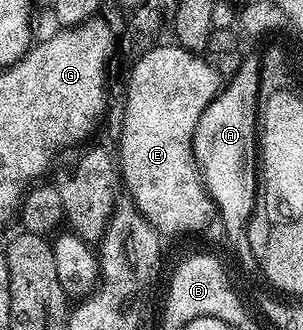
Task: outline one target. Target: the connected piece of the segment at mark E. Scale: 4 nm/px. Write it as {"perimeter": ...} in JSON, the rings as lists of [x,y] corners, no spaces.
{"perimeter":[[[175,42],[163,44],[160,48],[151,48],[135,65],[131,68],[131,77],[127,80],[127,96],[123,100],[123,129],[119,133],[117,140],[119,140],[119,168],[121,171],[122,181],[127,184],[131,190],[133,202],[135,206],[147,217],[147,221],[155,228],[155,231],[160,234],[166,232],[197,232],[202,233],[208,223],[217,216],[217,209],[215,201],[212,200],[211,195],[207,193],[207,187],[203,184],[203,178],[199,175],[199,163],[195,161],[195,151],[193,150],[193,138],[197,130],[197,122],[201,118],[203,111],[209,106],[211,99],[219,93],[221,87],[221,79],[215,73],[215,68],[211,64],[206,64],[203,61],[202,55],[187,52],[186,49],[180,48]]]}

